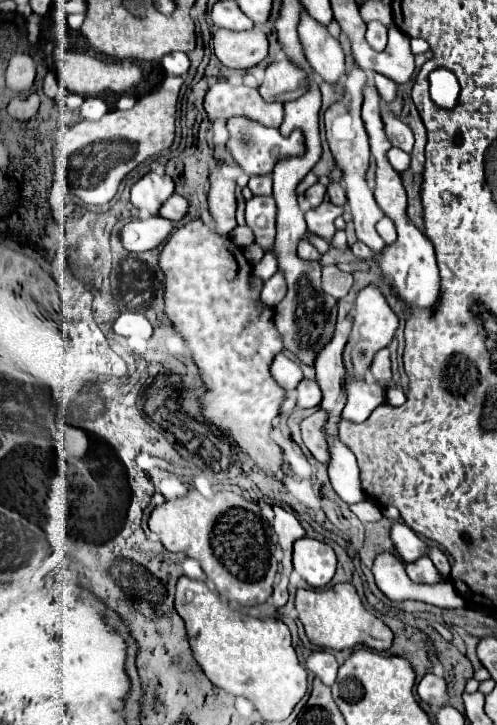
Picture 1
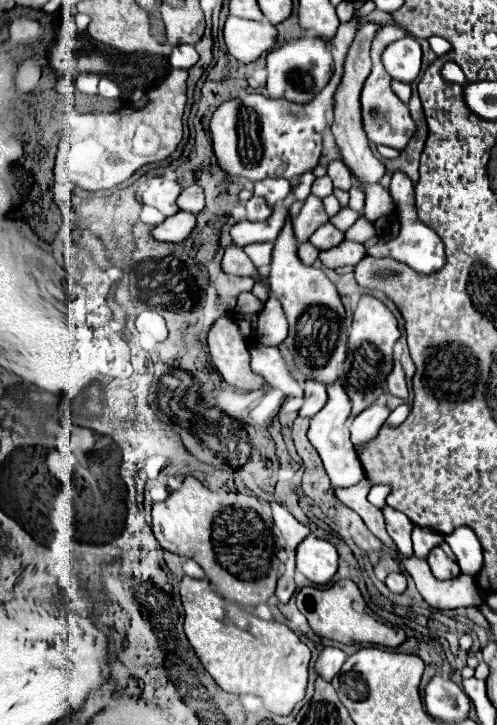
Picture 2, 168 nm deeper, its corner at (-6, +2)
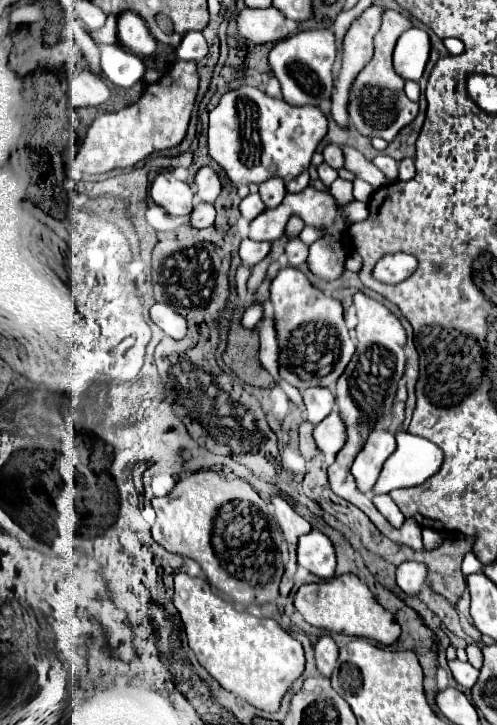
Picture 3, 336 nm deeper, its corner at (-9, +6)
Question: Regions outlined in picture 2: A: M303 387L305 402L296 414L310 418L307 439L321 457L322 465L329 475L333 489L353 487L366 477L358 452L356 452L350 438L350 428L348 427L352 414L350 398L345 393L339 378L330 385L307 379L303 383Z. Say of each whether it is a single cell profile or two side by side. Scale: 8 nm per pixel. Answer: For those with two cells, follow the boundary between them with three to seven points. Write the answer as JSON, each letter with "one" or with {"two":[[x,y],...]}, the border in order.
{"A":{"two":[[326,385],[326,402],[310,419]]}}

